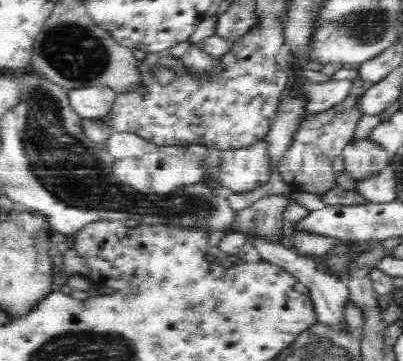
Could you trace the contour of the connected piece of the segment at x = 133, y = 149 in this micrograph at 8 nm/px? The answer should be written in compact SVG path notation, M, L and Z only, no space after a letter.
M110 130L104 137L103 143L107 150L118 161L128 157L137 156L141 153L152 153L158 149L158 145L138 137L136 133L130 133L126 130Z

